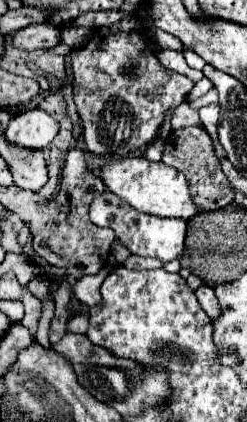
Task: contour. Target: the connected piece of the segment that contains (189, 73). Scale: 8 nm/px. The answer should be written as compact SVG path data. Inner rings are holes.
M161 49L161 51L157 53L157 59L159 59L159 63L161 63L165 69L181 73L181 75L189 77L191 81L199 81L199 79L203 77L203 73L201 73L201 71L195 71L195 69L191 69L188 66L182 51Z

